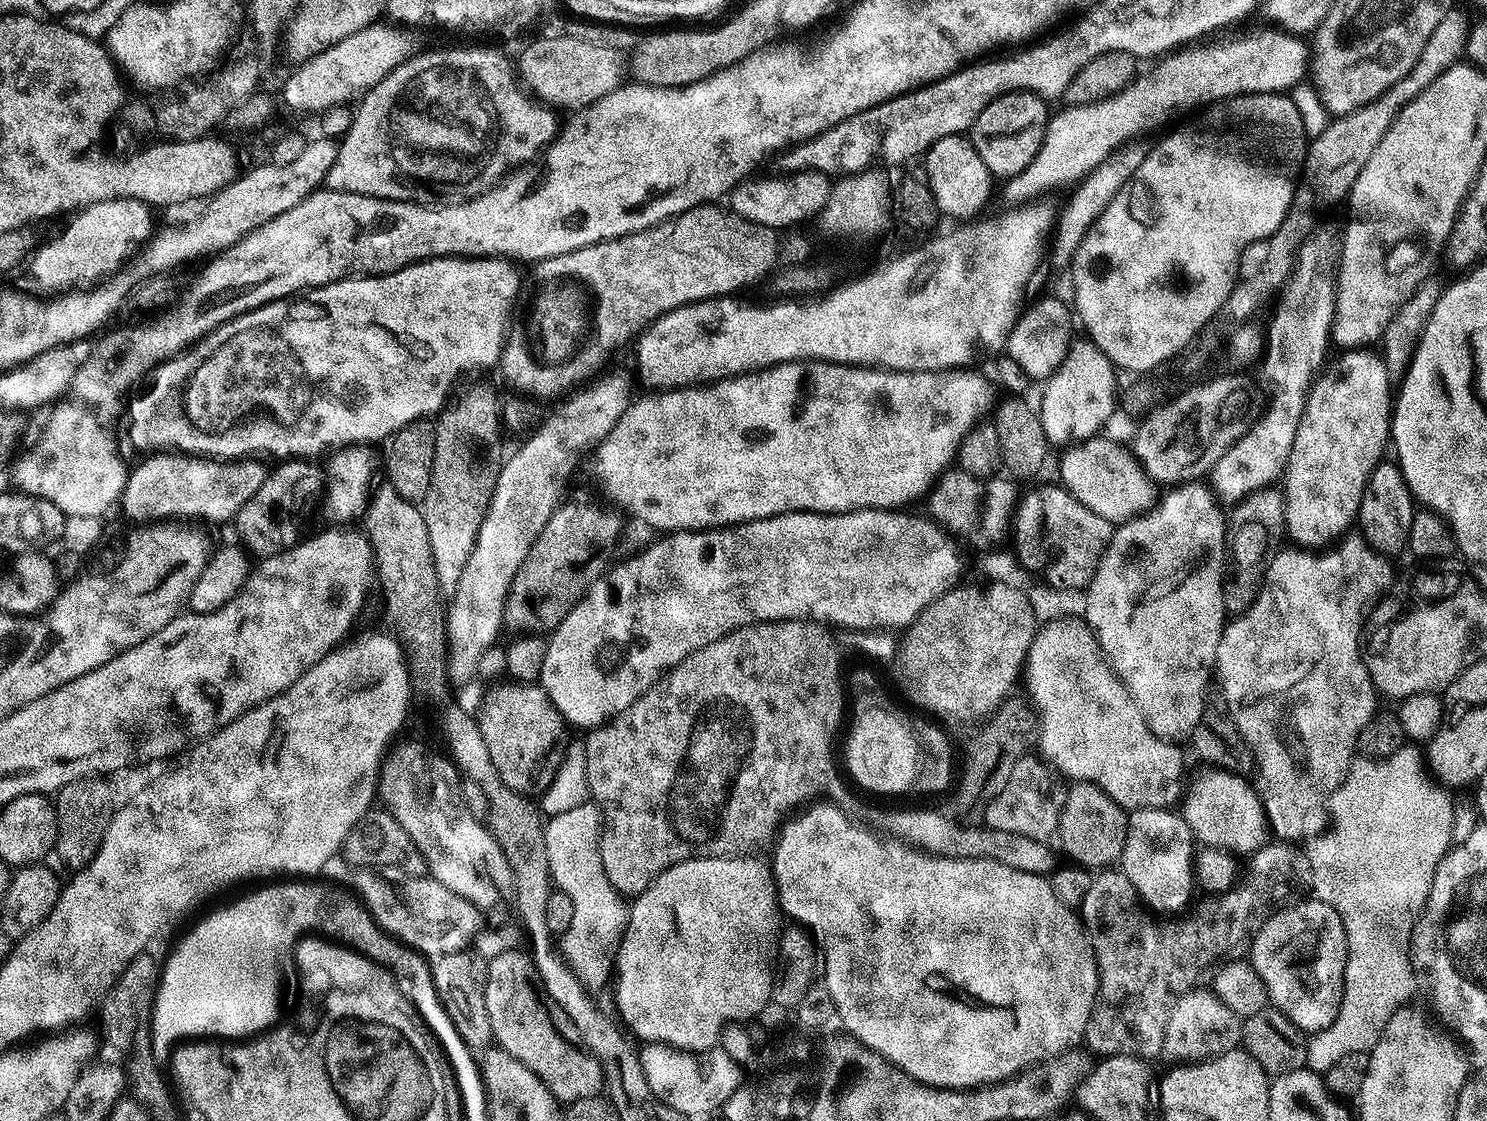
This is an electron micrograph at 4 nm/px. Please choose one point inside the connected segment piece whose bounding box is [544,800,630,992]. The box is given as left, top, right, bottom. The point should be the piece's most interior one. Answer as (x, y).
(573, 839)

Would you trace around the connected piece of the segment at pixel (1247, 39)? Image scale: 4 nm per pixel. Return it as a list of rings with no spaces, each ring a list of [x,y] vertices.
[[[1265,26],[1257,32],[1248,32],[1245,36],[1236,36],[1233,40],[1220,40],[1217,44],[1184,46],[1171,54],[1165,55],[1153,72],[1137,75],[1136,79],[1123,88],[1117,96],[1106,98],[1093,104],[1073,104],[1064,106],[1060,113],[1053,115],[1046,126],[1046,134],[1042,138],[1042,146],[1038,154],[1017,176],[1007,177],[1004,196],[1009,205],[1023,206],[1029,202],[1039,201],[1047,192],[1055,188],[1068,188],[1079,185],[1084,177],[1095,171],[1102,162],[1109,160],[1125,142],[1135,141],[1143,132],[1152,132],[1155,128],[1167,129],[1171,120],[1192,112],[1195,108],[1204,108],[1207,104],[1219,105],[1221,102],[1235,100],[1238,96],[1261,96],[1267,92],[1277,94],[1305,83],[1310,72],[1310,44],[1292,32],[1281,31],[1275,26]]]

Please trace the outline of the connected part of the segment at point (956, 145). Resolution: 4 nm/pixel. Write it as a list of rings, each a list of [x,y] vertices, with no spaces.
[[[960,134],[943,136],[932,143],[923,160],[924,168],[928,171],[926,183],[945,217],[976,216],[987,206],[992,196],[994,177],[986,162],[978,158],[978,150],[974,150],[971,139]]]

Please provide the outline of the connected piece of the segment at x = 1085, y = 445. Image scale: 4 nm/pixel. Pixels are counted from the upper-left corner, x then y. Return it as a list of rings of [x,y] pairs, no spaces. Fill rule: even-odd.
[[[1097,434],[1089,440],[1065,447],[1063,452],[1059,483],[1075,500],[1082,502],[1086,510],[1094,510],[1094,514],[1119,526],[1156,507],[1158,485],[1145,474],[1143,466],[1125,445],[1123,448],[1118,441]]]

